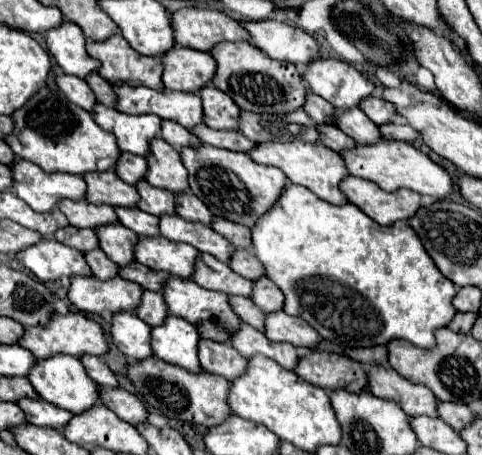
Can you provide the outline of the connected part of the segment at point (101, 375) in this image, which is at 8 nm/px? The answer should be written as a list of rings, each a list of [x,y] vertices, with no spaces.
[[[83,354],[81,364],[85,368],[85,372],[89,374],[89,378],[93,382],[97,382],[99,386],[117,386],[117,378],[113,376],[113,372],[109,370],[109,366],[99,358],[99,356],[91,356],[91,354]]]

